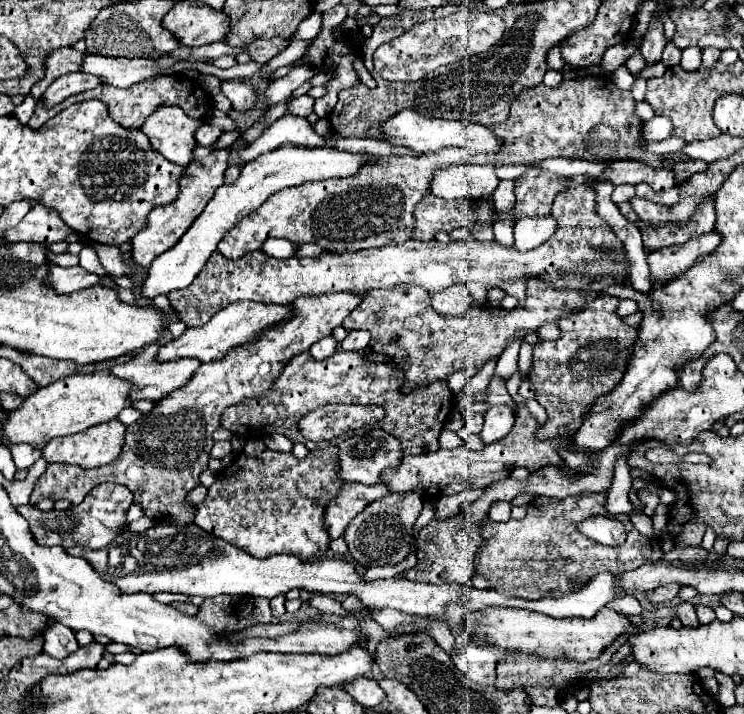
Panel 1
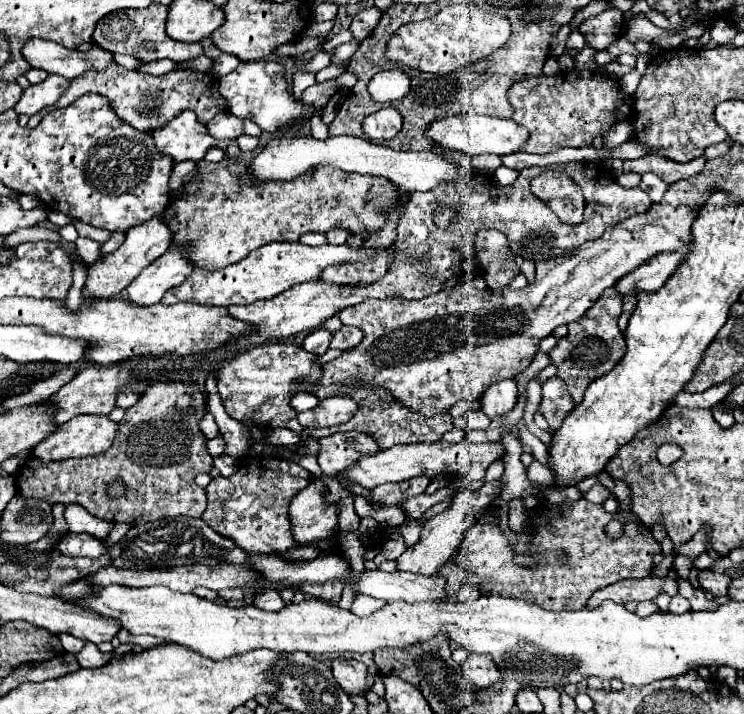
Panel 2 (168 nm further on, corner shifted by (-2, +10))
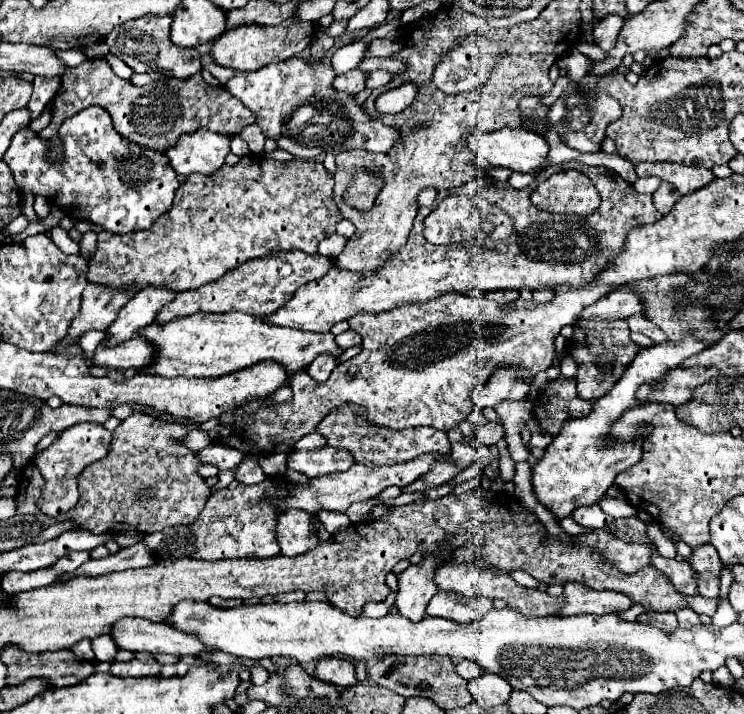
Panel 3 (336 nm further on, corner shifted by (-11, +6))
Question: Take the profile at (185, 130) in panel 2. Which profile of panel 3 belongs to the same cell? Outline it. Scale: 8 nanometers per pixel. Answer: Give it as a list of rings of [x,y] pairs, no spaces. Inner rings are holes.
[[[198,130],[194,134],[186,134],[180,142],[166,152],[172,168],[178,174],[214,174],[222,164],[226,154],[230,152],[230,138],[224,134],[216,134],[210,130]]]

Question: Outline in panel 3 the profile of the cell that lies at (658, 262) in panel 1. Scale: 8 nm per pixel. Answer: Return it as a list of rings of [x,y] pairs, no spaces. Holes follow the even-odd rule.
[[[622,286],[620,290],[612,290],[604,298],[598,298],[592,306],[584,308],[580,312],[580,320],[592,320],[592,318],[602,318],[602,320],[620,320],[628,318],[632,314],[642,312],[642,302],[636,292],[632,292],[628,286]]]

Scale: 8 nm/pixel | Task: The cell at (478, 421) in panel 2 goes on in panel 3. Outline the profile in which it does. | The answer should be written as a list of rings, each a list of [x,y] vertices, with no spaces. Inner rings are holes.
[[[486,422],[486,424],[476,432],[474,438],[478,438],[484,446],[494,446],[498,440],[504,438],[504,428],[502,428],[502,424],[498,424],[498,422]]]

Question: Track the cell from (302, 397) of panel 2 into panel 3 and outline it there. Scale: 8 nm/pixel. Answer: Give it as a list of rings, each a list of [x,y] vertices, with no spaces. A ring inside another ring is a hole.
[[[206,446],[204,450],[198,452],[198,458],[200,458],[200,462],[212,464],[218,470],[236,470],[238,464],[242,462],[244,454],[234,448],[228,448],[228,446]]]

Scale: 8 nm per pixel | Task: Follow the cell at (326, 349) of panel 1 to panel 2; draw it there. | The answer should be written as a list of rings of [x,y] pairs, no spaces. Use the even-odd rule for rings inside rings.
[[[319,328],[305,338],[303,348],[311,354],[325,354],[329,350],[329,344],[331,344],[331,332],[325,328]]]

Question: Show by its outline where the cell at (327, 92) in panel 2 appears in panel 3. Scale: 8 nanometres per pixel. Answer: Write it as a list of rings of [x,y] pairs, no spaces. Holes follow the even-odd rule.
[[[348,70],[340,76],[336,76],[336,82],[334,82],[334,88],[338,92],[348,92],[348,94],[358,94],[360,90],[366,88],[366,78],[368,74],[362,72],[362,70]]]

